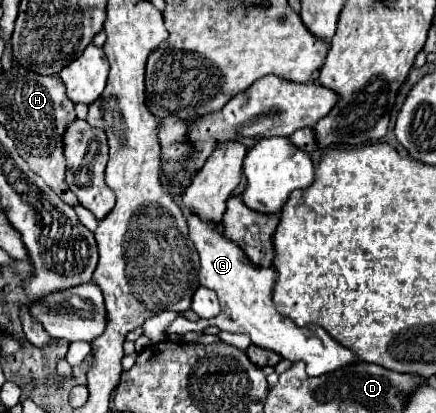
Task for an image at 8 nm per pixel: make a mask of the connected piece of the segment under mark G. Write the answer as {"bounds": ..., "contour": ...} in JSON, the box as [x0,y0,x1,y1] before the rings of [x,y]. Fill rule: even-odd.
{"bounds":[166,211,356,377],"contour":[[[184,211],[188,229],[190,229],[190,239],[194,241],[194,247],[200,255],[200,283],[208,289],[214,289],[220,301],[220,313],[211,319],[199,319],[196,322],[179,316],[166,330],[168,335],[188,332],[200,332],[209,326],[216,326],[222,331],[230,333],[242,333],[252,339],[254,345],[276,351],[288,361],[304,361],[306,363],[306,373],[316,377],[330,373],[334,369],[340,369],[348,363],[356,361],[356,355],[342,347],[338,341],[334,341],[322,327],[318,325],[308,325],[308,327],[298,327],[292,319],[282,317],[272,303],[272,287],[276,279],[276,271],[272,267],[258,267],[252,261],[248,261],[246,253],[228,237],[224,237],[222,225],[210,223],[200,219],[196,213]]]}

